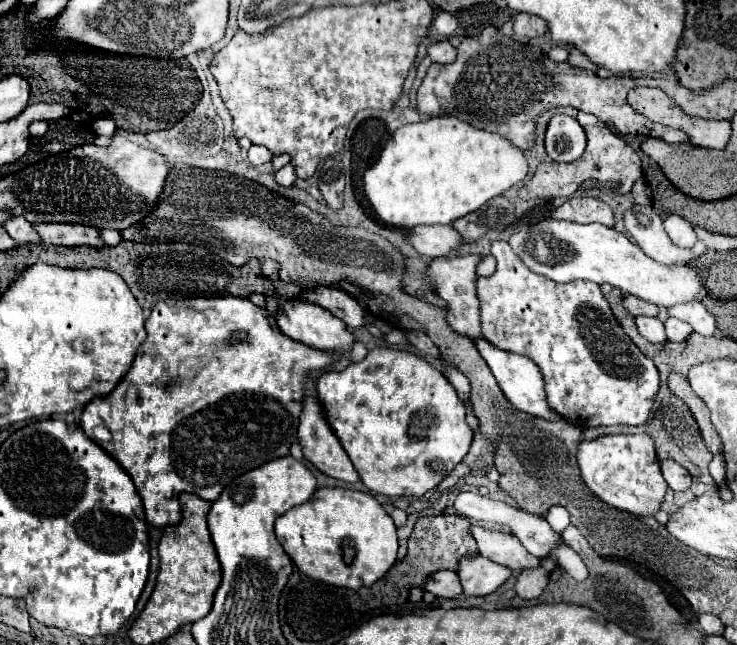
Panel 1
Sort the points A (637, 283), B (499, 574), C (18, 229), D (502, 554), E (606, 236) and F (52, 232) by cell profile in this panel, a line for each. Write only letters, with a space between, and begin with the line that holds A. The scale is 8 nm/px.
A E
B
C
D
F

